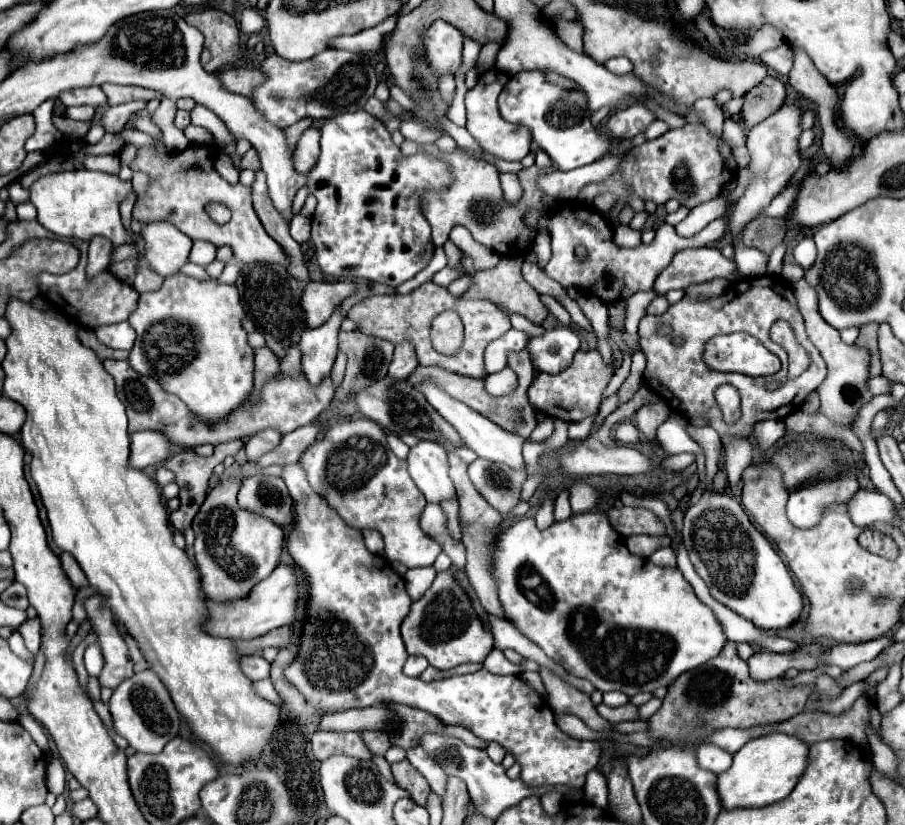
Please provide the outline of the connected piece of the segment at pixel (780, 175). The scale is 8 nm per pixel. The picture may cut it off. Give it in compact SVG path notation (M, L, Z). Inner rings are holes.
M756 125L748 133L748 151L750 151L750 171L754 173L754 179L746 187L746 193L734 203L730 215L728 215L728 227L732 235L736 235L738 229L742 229L748 221L752 221L762 207L766 207L788 183L788 179L796 173L800 167L800 155L798 155L798 125Z

